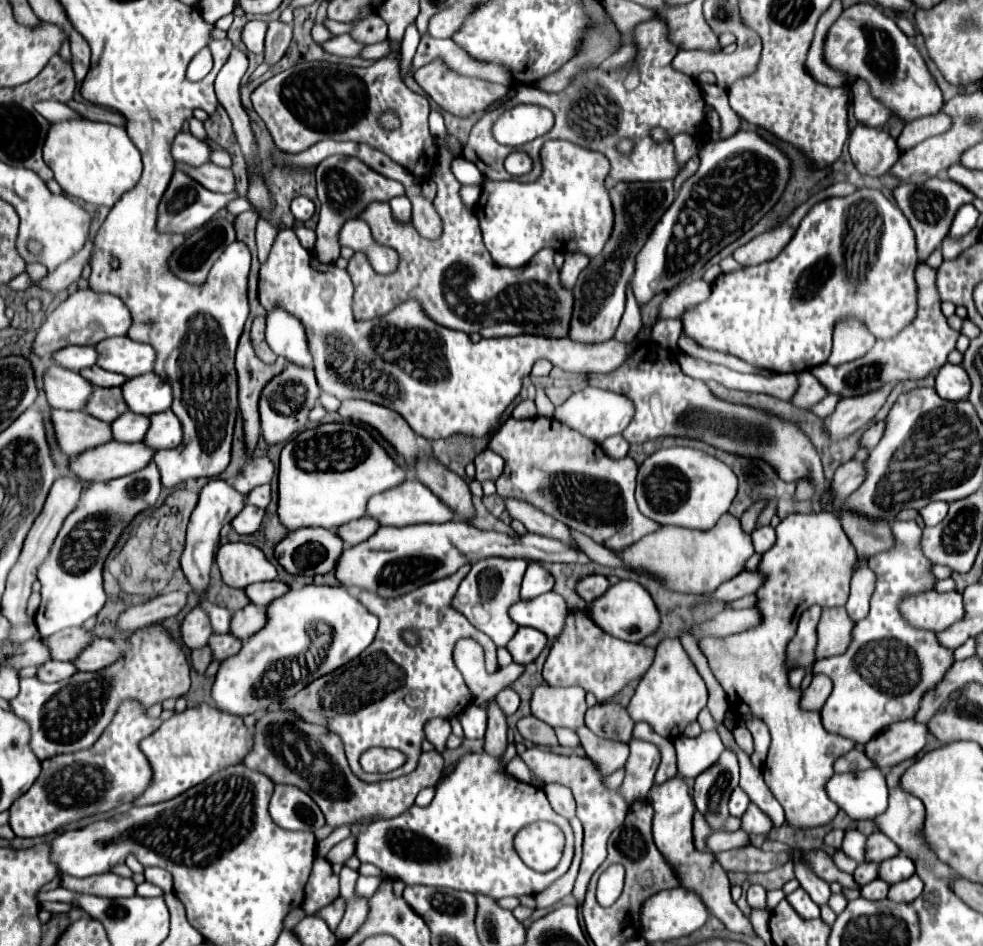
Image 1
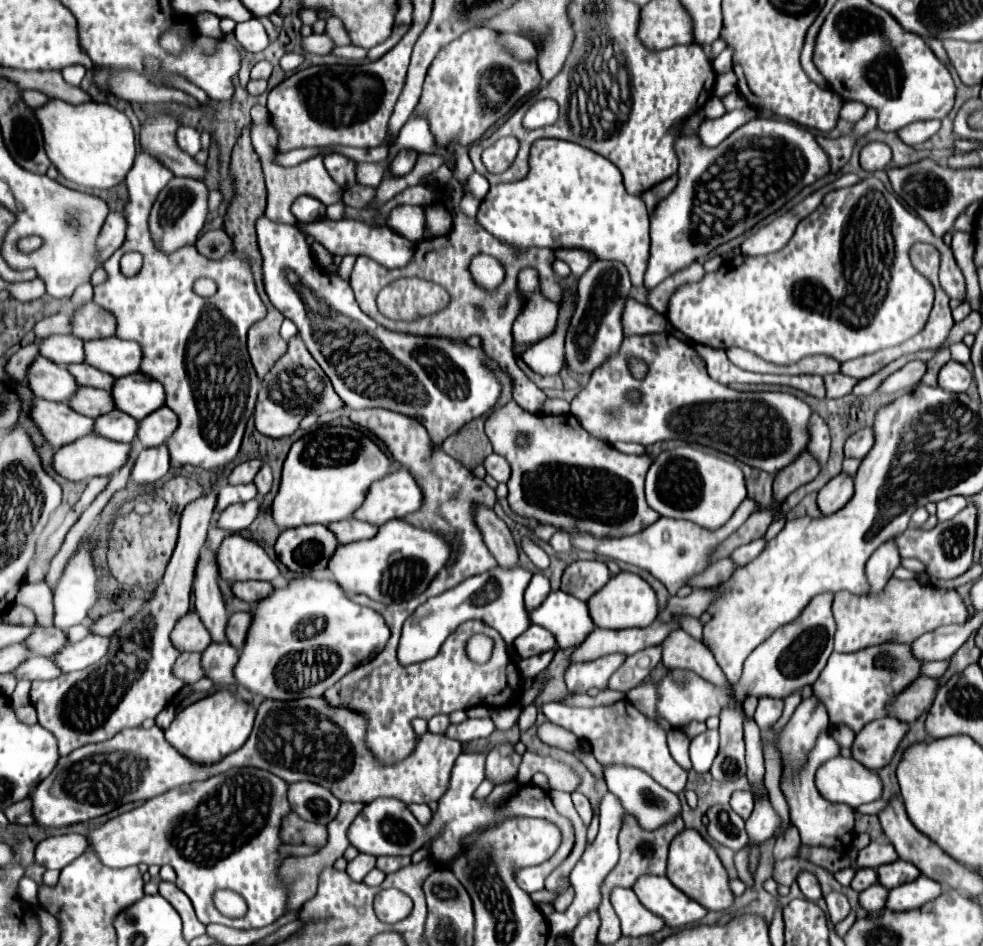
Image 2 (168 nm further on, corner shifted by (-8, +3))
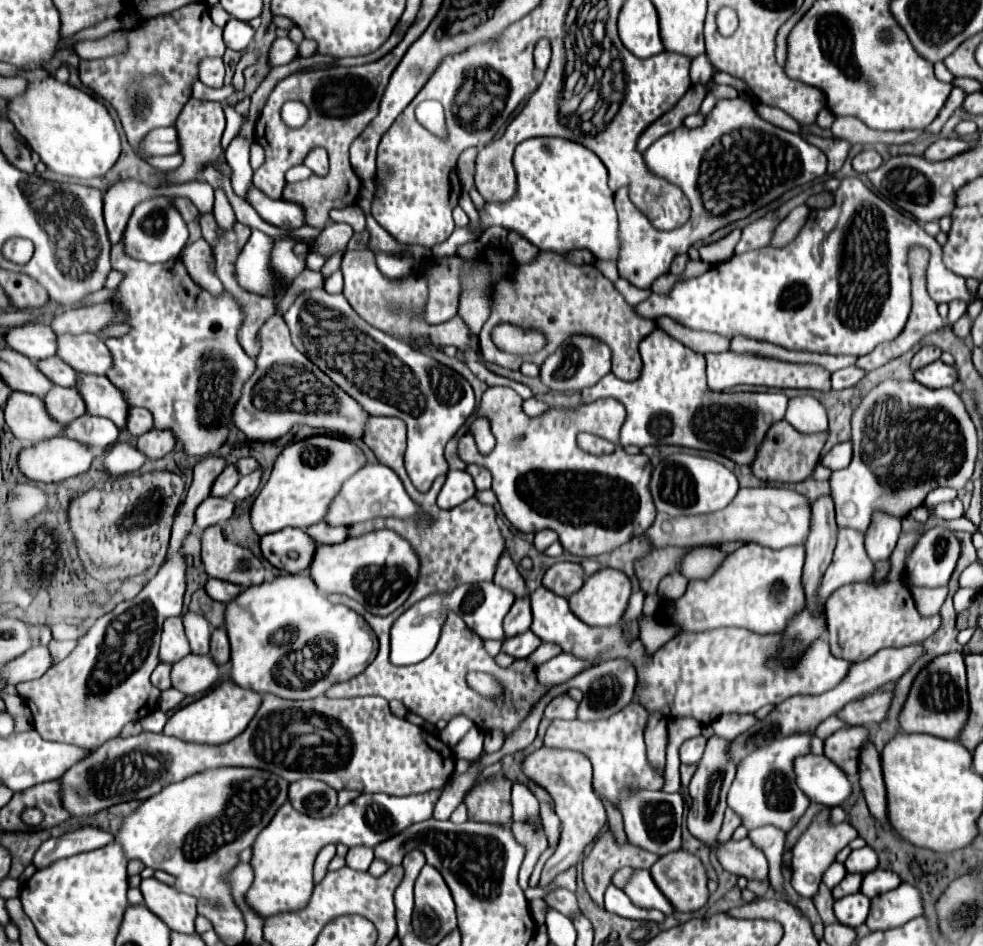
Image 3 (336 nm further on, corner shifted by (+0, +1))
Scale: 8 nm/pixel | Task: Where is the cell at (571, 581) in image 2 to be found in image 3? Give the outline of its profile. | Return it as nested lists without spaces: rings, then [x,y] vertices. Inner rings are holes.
[[[556,562],[544,574],[542,584],[562,598],[570,598],[576,594],[586,580],[584,568],[574,562]]]

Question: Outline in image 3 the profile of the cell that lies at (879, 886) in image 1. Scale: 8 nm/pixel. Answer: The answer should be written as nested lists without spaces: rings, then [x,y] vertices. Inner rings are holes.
[[[860,892],[844,896],[844,898],[834,902],[834,912],[836,912],[836,918],[838,918],[840,924],[856,928],[856,926],[864,924],[866,918],[868,918],[870,898],[860,894]]]

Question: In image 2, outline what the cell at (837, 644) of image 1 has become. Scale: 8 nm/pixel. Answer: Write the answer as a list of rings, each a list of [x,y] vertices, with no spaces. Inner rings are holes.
[[[890,578],[884,590],[878,594],[856,596],[850,592],[838,592],[832,612],[837,625],[834,636],[836,652],[856,652],[892,640],[896,640],[898,644],[908,644],[914,642],[918,636],[932,632],[944,624],[966,622],[966,606],[958,592],[940,592],[932,586],[918,584],[916,580],[896,578]]]

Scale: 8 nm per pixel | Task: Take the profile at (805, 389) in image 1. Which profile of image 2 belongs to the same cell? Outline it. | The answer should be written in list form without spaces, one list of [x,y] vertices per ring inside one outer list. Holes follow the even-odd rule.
[[[828,374],[824,376],[826,382],[826,396],[828,398],[842,398],[844,394],[850,394],[852,388],[858,384],[858,380],[854,380],[852,376],[844,376],[844,374]]]

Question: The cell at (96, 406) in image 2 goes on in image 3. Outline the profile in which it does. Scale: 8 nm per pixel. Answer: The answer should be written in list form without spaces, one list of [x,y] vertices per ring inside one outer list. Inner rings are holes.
[[[54,386],[50,394],[44,396],[44,402],[48,412],[52,412],[54,418],[60,418],[60,422],[72,422],[86,414],[86,404],[76,388]]]

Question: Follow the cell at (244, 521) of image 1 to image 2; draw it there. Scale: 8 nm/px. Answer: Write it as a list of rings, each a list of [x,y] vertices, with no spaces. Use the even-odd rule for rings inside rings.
[[[250,500],[250,502],[240,502],[240,504],[232,504],[228,508],[224,508],[224,512],[218,516],[216,520],[216,528],[226,530],[228,534],[240,532],[244,528],[248,528],[252,524],[252,520],[258,516],[258,500]]]

